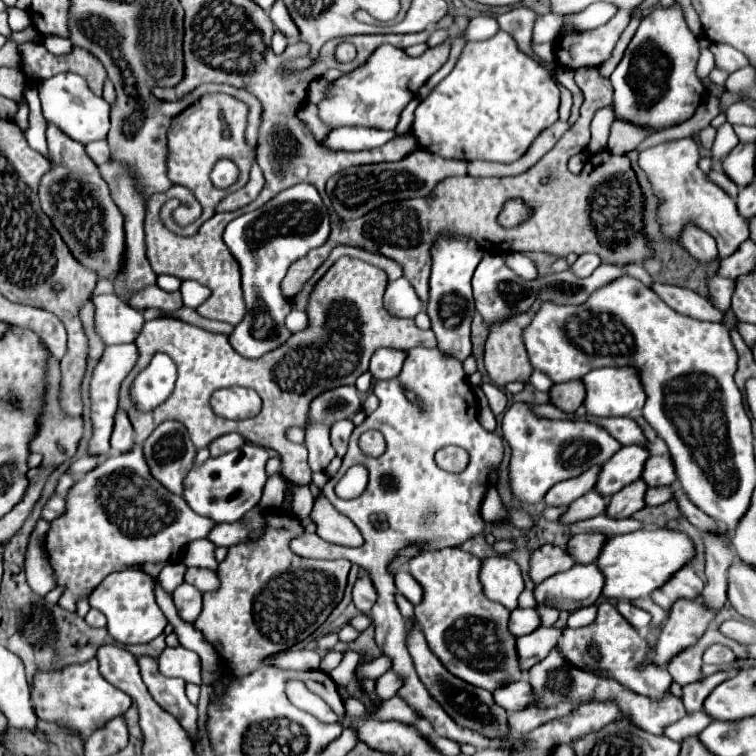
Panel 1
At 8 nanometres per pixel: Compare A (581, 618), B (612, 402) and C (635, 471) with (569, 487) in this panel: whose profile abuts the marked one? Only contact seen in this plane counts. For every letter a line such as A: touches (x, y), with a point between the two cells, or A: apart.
A: apart
B: apart
C: touches (597, 477)

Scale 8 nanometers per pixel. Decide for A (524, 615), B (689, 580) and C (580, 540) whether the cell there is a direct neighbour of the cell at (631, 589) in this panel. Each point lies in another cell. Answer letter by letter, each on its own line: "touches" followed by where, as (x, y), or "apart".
A: apart
B: touches (669, 580)
C: touches (601, 549)

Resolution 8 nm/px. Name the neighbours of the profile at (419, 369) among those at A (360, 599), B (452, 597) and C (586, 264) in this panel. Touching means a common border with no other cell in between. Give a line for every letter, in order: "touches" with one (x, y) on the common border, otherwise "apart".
A: touches (375, 592)
B: touches (439, 549)
C: apart

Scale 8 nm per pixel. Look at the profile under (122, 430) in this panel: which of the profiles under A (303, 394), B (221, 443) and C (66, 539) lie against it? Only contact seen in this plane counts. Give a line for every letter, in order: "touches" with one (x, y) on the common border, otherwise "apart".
A: touches (130, 421)
B: apart
C: touches (122, 452)

